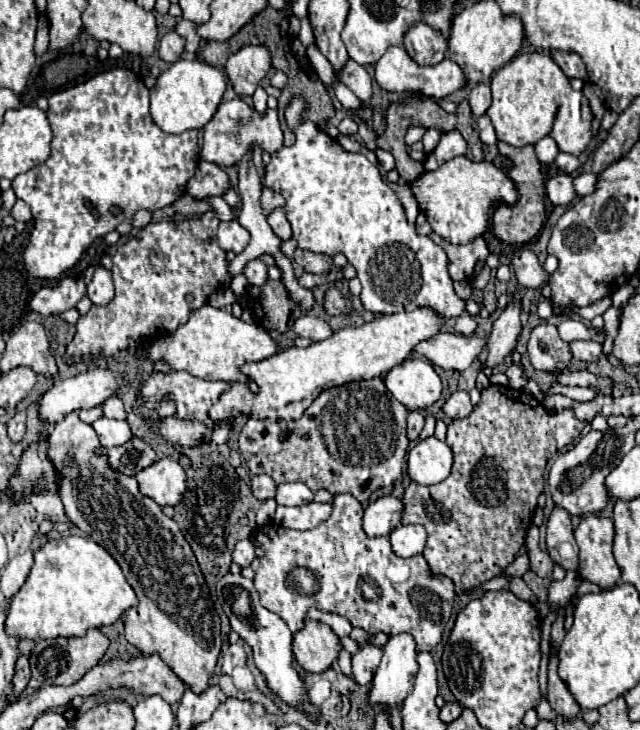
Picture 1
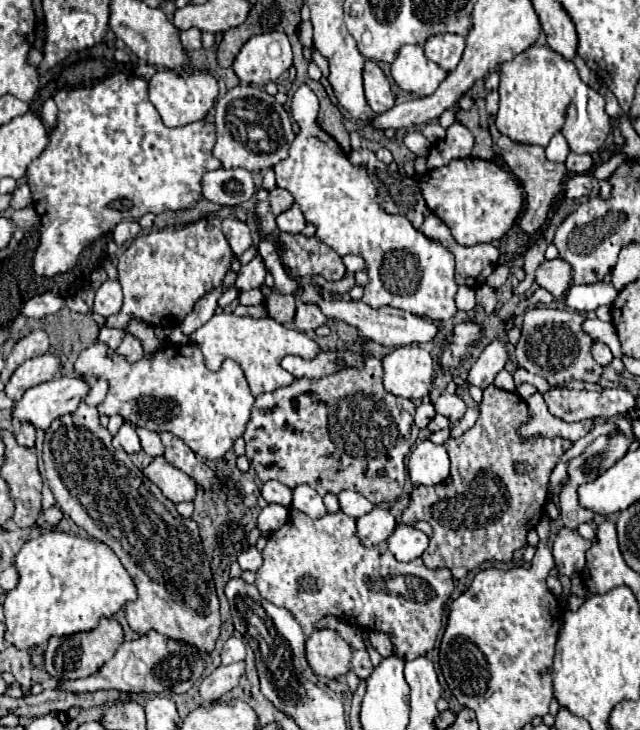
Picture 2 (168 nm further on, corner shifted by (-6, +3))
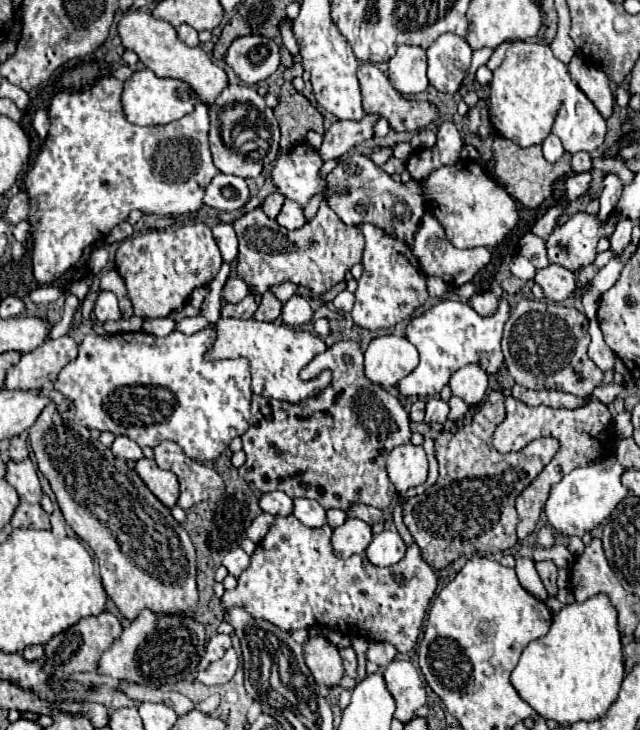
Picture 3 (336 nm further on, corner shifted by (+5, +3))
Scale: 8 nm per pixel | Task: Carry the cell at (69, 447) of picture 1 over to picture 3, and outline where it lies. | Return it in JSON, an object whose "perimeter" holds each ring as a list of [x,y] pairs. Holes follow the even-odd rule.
{"perimeter":[[[55,399],[41,411],[29,429],[29,441],[37,457],[39,471],[49,479],[67,525],[93,549],[107,595],[115,601],[121,615],[129,621],[145,607],[153,613],[189,613],[197,605],[195,585],[195,547],[187,531],[177,523],[171,511],[147,489],[137,473],[131,473],[125,461],[115,459],[85,427],[67,427],[55,405]]]}

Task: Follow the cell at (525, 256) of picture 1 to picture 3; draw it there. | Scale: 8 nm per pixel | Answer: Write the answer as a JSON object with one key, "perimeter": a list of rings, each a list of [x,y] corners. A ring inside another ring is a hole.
{"perimeter":[[[549,265],[545,269],[539,269],[535,275],[535,283],[543,287],[545,297],[551,301],[563,301],[577,289],[577,277],[561,265]]]}

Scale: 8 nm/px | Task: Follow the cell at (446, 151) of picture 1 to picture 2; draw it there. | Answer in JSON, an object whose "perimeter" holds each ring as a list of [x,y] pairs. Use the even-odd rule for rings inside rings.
{"perimeter":[[[454,123],[446,131],[444,141],[430,149],[430,153],[428,153],[428,169],[442,167],[442,165],[450,163],[452,159],[466,159],[466,157],[470,157],[472,145],[474,145],[472,133],[464,125]]]}

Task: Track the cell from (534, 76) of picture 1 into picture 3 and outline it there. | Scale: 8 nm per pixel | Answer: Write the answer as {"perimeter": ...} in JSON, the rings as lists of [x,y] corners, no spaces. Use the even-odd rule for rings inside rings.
{"perimeter":[[[515,41],[507,49],[503,63],[493,71],[493,79],[489,83],[489,103],[491,121],[497,133],[521,147],[541,145],[553,127],[553,133],[561,139],[565,151],[591,153],[603,143],[607,133],[601,113],[587,99],[587,95],[579,91],[572,79],[569,79],[567,67],[553,55],[551,47],[543,43]]]}

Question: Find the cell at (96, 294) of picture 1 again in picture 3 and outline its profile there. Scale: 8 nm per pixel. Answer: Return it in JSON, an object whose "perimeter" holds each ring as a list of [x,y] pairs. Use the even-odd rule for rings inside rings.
{"perimeter":[[[101,291],[99,293],[93,313],[97,315],[97,319],[101,323],[105,323],[105,321],[121,321],[123,319],[123,311],[119,309],[117,297],[111,291]]]}

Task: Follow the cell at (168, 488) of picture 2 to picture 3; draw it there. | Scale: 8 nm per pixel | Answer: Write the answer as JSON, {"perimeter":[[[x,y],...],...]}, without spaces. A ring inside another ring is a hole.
{"perimeter":[[[139,459],[135,467],[137,475],[143,479],[143,483],[151,489],[151,493],[167,507],[171,509],[179,499],[179,481],[177,475],[165,469],[159,469],[153,459]]]}

